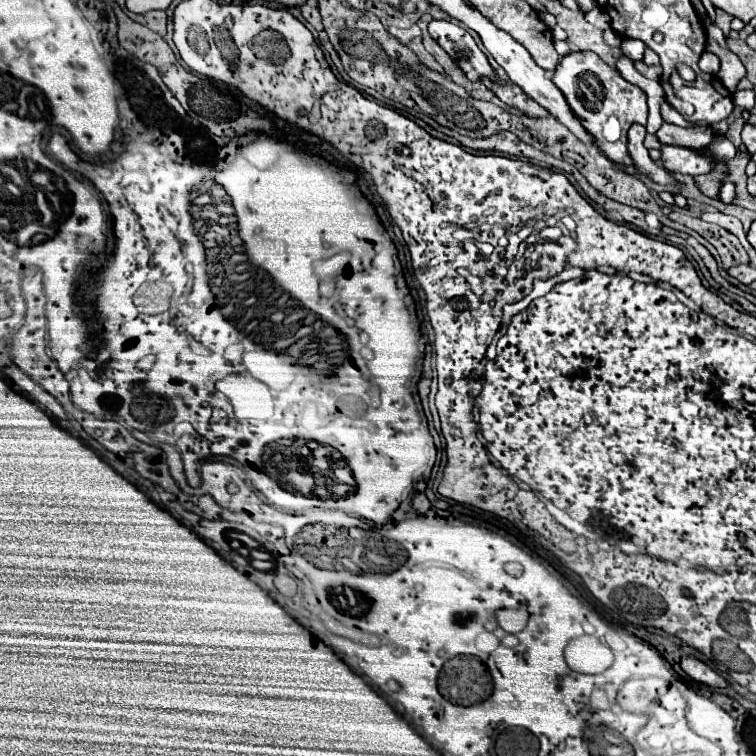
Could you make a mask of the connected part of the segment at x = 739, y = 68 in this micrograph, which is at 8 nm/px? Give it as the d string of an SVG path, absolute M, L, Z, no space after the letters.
M708 38L708 44L706 44L706 50L716 54L720 58L720 72L716 74L716 78L744 78L746 70L740 62L740 58L736 54L732 54L730 50L722 48L716 40Z

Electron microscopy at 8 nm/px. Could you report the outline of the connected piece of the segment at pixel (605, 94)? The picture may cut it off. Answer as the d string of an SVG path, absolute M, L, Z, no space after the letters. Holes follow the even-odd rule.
M570 52L568 56L564 56L554 72L552 82L560 88L560 92L564 92L564 98L568 98L572 112L576 112L576 116L580 116L580 122L584 124L584 128L588 128L588 132L592 132L592 138L596 140L600 154L604 154L608 160L612 160L614 164L620 164L624 168L634 166L632 158L628 156L628 148L626 148L626 144L628 144L626 130L634 122L646 126L646 120L648 120L646 94L640 88L636 88L634 84L626 82L614 66L608 66L594 52ZM610 116L616 116L622 124L622 138L618 142L606 142L606 138L602 136L602 126Z

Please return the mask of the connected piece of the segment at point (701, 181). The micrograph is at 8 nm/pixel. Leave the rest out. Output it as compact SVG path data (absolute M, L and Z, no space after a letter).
M716 162L708 174L694 176L696 188L698 188L704 196L720 200L720 184L724 182L724 180L722 180L724 174L728 174L728 166L726 166L726 162Z

